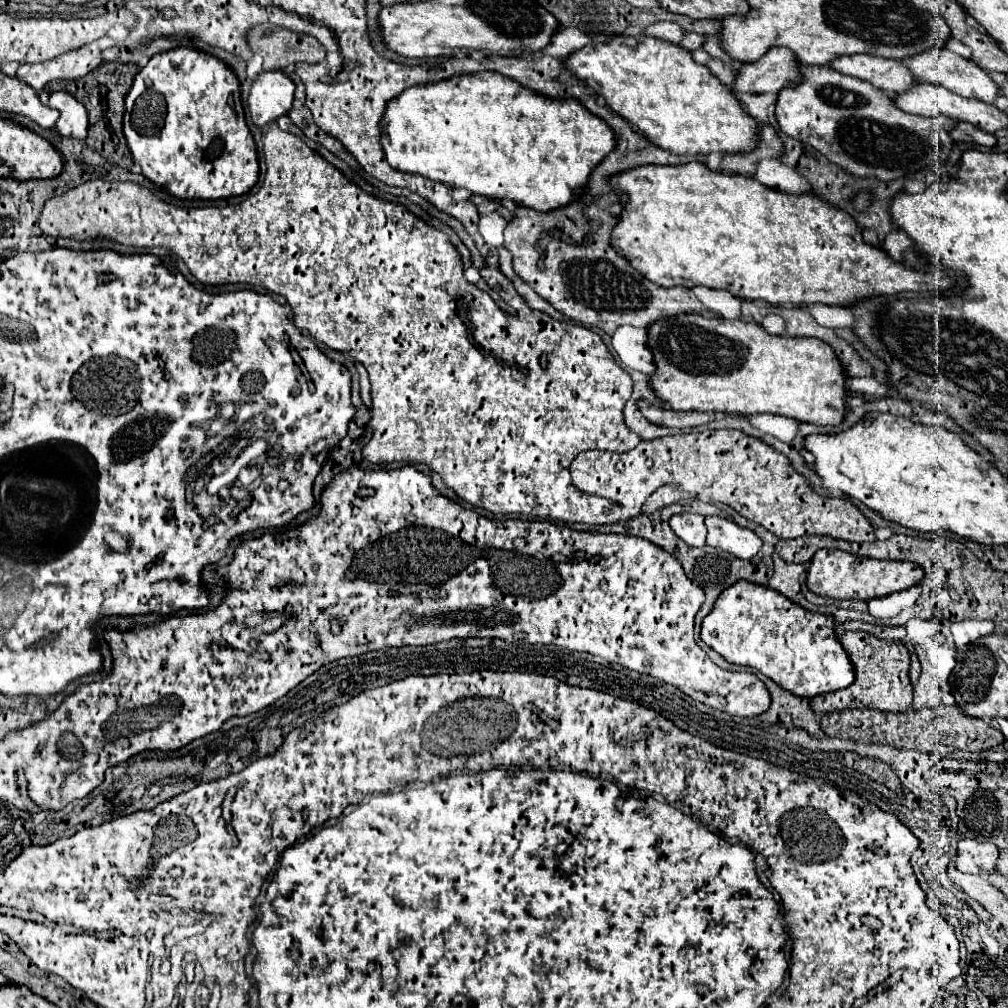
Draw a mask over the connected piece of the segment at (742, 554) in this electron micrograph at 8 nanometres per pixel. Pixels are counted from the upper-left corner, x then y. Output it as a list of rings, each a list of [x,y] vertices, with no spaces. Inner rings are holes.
[[[706,517],[706,527],[708,527],[708,545],[732,553],[740,559],[754,557],[762,547],[762,539],[754,531],[740,527],[730,519]]]

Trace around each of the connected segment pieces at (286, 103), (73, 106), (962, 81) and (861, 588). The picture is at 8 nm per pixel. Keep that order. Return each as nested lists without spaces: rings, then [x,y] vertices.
[[[284,71],[260,73],[248,97],[252,121],[258,127],[264,127],[278,117],[288,115],[288,111],[292,109],[294,91],[296,85]]]
[[[58,91],[50,95],[50,107],[60,111],[56,129],[62,137],[86,139],[88,135],[88,113],[82,103],[78,103],[70,93]]]
[[[948,49],[926,51],[922,55],[912,55],[910,59],[904,59],[904,61],[906,61],[906,67],[910,67],[910,71],[914,71],[916,79],[924,79],[928,83],[938,83],[938,85],[942,85],[942,87],[946,87],[952,93],[958,93],[962,97],[978,99],[978,101],[984,101],[990,105],[994,105],[996,99],[1000,97],[1000,87],[992,81],[992,77],[982,67],[978,67],[974,61],[964,59]]]
[[[820,549],[810,561],[806,585],[816,595],[828,595],[834,599],[874,599],[884,597],[896,591],[904,591],[912,585],[918,585],[924,577],[920,565],[910,561],[878,561],[872,557],[860,557],[840,549]]]

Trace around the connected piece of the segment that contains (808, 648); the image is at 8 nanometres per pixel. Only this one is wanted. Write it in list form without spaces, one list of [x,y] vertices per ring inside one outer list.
[[[738,581],[724,589],[702,621],[702,641],[734,665],[754,667],[782,689],[816,697],[854,683],[854,667],[834,633],[834,617],[806,611],[778,591]]]

